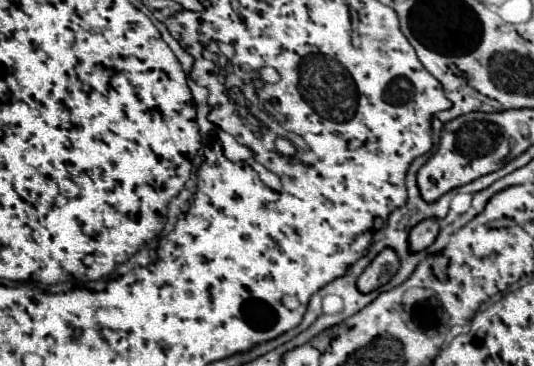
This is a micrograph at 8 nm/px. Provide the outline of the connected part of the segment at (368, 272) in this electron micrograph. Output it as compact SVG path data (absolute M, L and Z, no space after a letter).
M390 248L382 250L382 252L372 260L372 264L360 274L360 278L358 278L358 282L356 282L358 290L360 290L362 294L368 294L368 292L372 292L372 290L378 290L382 284L386 284L386 282L396 274L398 266L400 266L400 260L398 260L396 252L390 250Z

